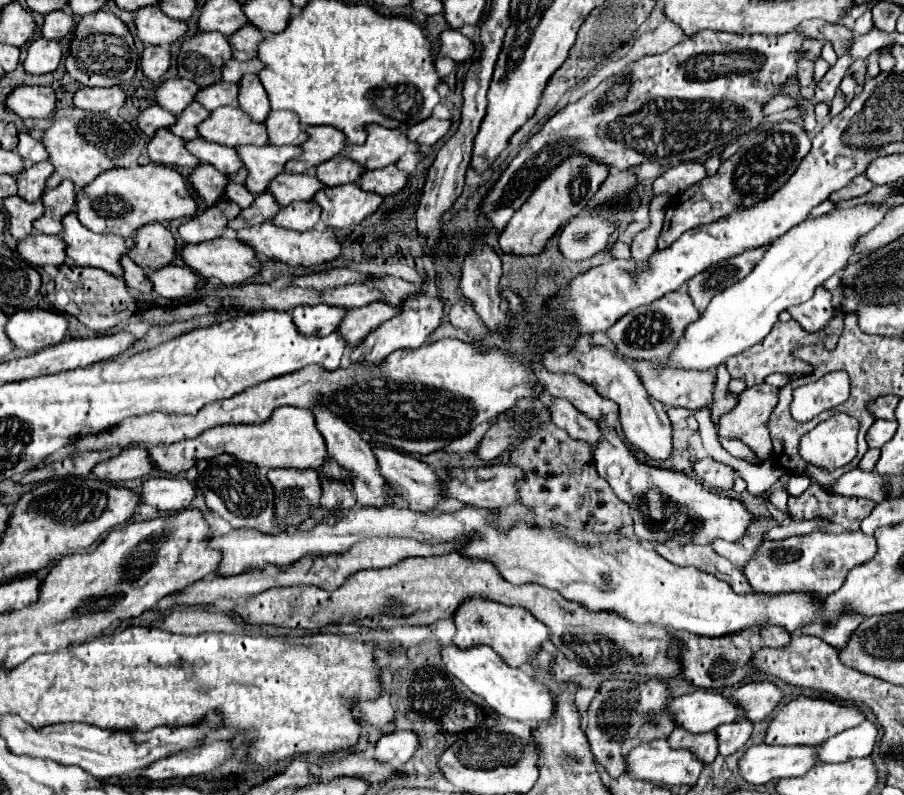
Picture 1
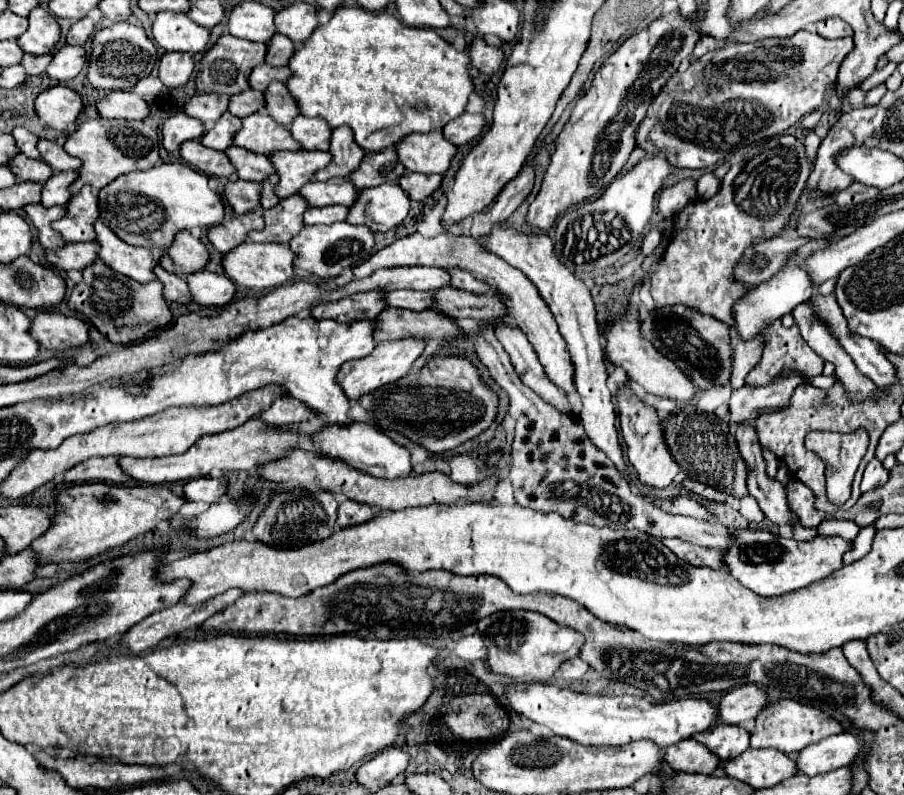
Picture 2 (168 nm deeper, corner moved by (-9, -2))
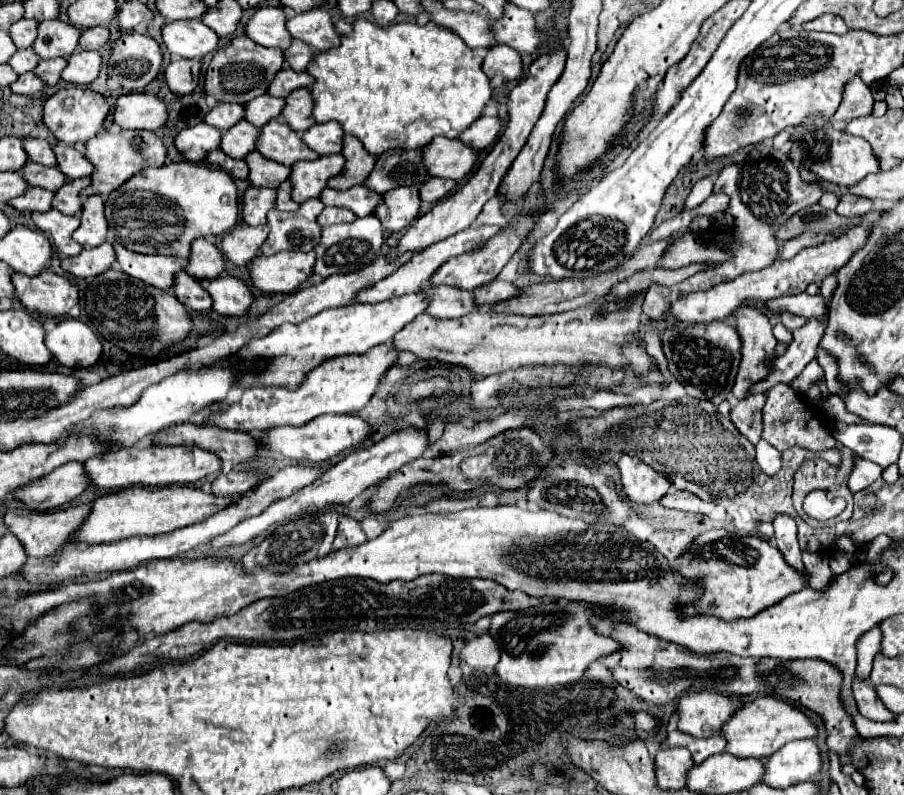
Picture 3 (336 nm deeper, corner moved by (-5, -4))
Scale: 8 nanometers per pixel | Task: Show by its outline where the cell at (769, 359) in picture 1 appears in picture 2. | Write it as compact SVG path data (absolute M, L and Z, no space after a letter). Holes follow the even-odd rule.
M776 319L776 323L772 323L766 331L764 331L764 337L766 337L766 343L764 343L764 355L760 359L760 363L750 371L750 375L746 377L748 385L752 387L760 387L760 385L768 385L772 377L788 371L788 369L798 369L798 371L804 371L808 377L814 377L814 375L822 375L822 367L824 367L824 359L820 359L802 339L798 327L790 327L790 329L784 329L780 319Z

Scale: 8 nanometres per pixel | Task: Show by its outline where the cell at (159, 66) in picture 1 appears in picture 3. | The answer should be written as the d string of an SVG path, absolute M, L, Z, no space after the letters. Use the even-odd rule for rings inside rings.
M174 59L164 69L164 79L170 91L178 95L192 93L200 81L200 59Z

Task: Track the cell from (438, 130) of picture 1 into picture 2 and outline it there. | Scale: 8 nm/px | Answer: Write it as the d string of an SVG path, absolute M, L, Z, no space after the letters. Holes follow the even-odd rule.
M464 113L460 119L454 119L444 127L444 137L450 139L454 145L468 145L484 133L486 117Z

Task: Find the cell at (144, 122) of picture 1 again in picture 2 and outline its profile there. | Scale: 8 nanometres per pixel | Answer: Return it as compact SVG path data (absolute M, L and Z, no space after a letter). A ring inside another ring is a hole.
M176 113L176 115L168 117L164 123L162 145L168 153L178 153L178 149L184 141L200 139L204 135L204 131L206 131L204 123L200 123L198 119L184 115L184 113Z

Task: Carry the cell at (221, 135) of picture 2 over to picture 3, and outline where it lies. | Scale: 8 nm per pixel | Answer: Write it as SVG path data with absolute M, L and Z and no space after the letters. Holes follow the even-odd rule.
M238 121L236 125L232 125L226 133L222 133L222 143L220 149L236 159L244 159L252 149L254 149L254 141L256 141L256 133L258 129L248 123L248 121Z

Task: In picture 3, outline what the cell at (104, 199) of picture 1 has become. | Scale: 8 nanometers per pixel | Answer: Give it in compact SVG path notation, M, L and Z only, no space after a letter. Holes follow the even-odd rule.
M170 163L158 169L144 169L130 177L124 185L112 191L106 199L106 221L110 235L126 249L136 253L156 253L156 255L176 255L188 257L190 241L196 237L212 237L226 235L238 219L238 191L232 177L210 165L202 163Z

